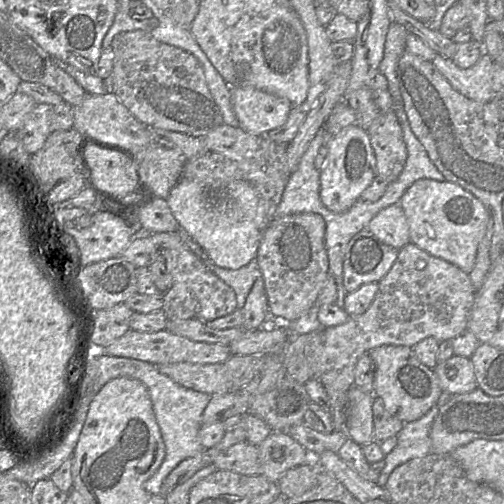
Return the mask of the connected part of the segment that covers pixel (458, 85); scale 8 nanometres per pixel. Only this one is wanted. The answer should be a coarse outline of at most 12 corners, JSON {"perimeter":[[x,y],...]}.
{"perimeter":[[483,53],[470,68],[437,55],[432,64],[470,100],[492,100],[493,61]]}

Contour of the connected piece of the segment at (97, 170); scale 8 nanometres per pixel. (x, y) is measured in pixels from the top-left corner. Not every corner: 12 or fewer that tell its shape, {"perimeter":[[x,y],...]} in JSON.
{"perimeter":[[88,140],[76,149],[98,188],[136,191],[118,153]]}

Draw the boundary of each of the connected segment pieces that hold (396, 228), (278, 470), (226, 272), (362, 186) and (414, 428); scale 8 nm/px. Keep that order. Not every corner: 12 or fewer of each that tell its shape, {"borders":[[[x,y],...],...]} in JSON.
{"borders":[[[399,204],[380,210],[367,228],[397,250],[410,242]],[[286,431],[257,448],[261,475],[277,482],[287,470],[318,465]],[[257,255],[237,270],[202,262],[234,290],[242,310],[254,282],[261,276]],[[367,131],[328,136],[320,199],[347,211],[376,177]],[[447,402],[437,403],[417,420],[404,423],[396,446],[384,458],[376,481],[385,486],[389,475],[409,459],[432,452],[431,426]]]}

